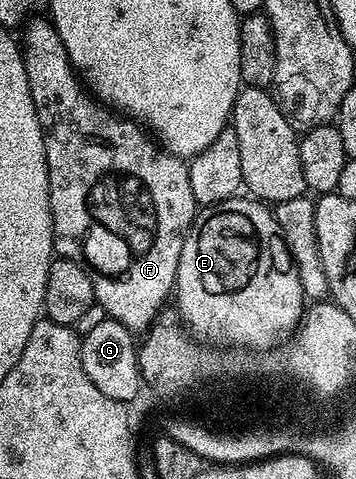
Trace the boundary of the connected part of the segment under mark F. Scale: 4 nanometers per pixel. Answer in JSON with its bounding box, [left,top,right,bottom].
[21,20,197,331]

